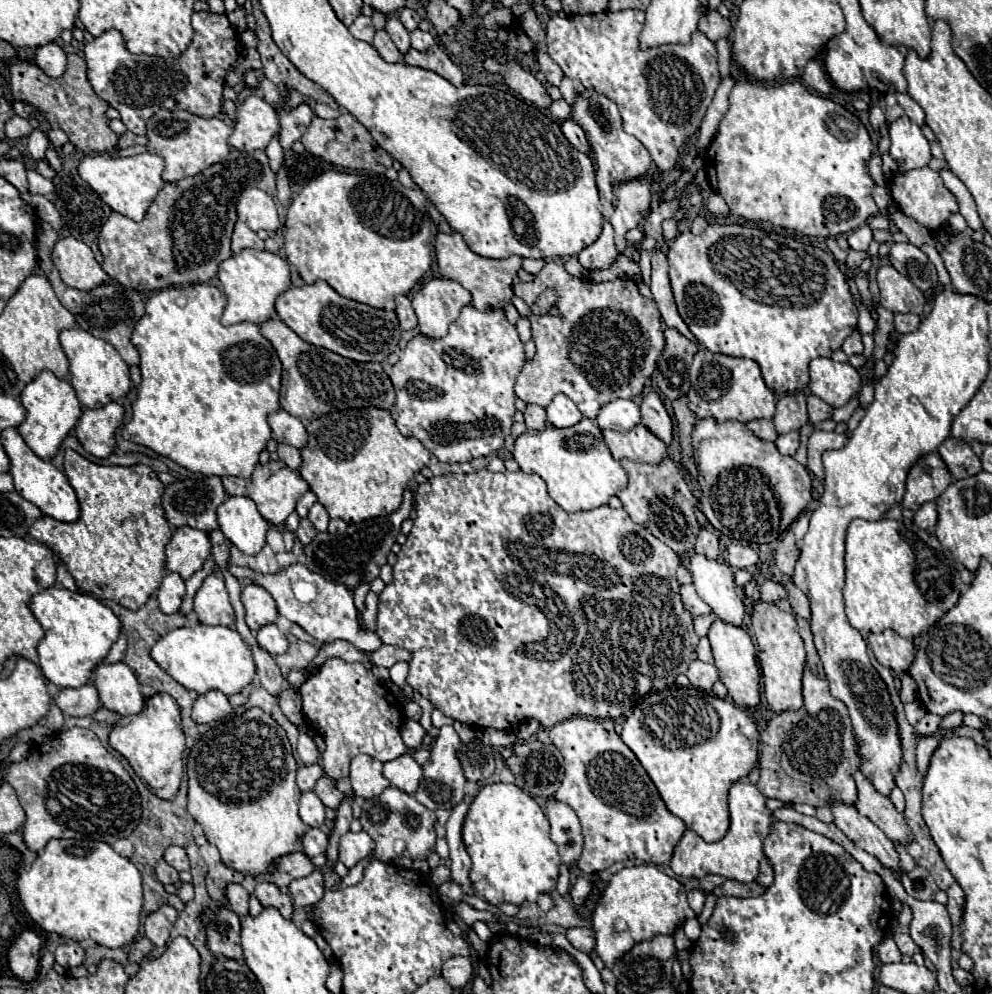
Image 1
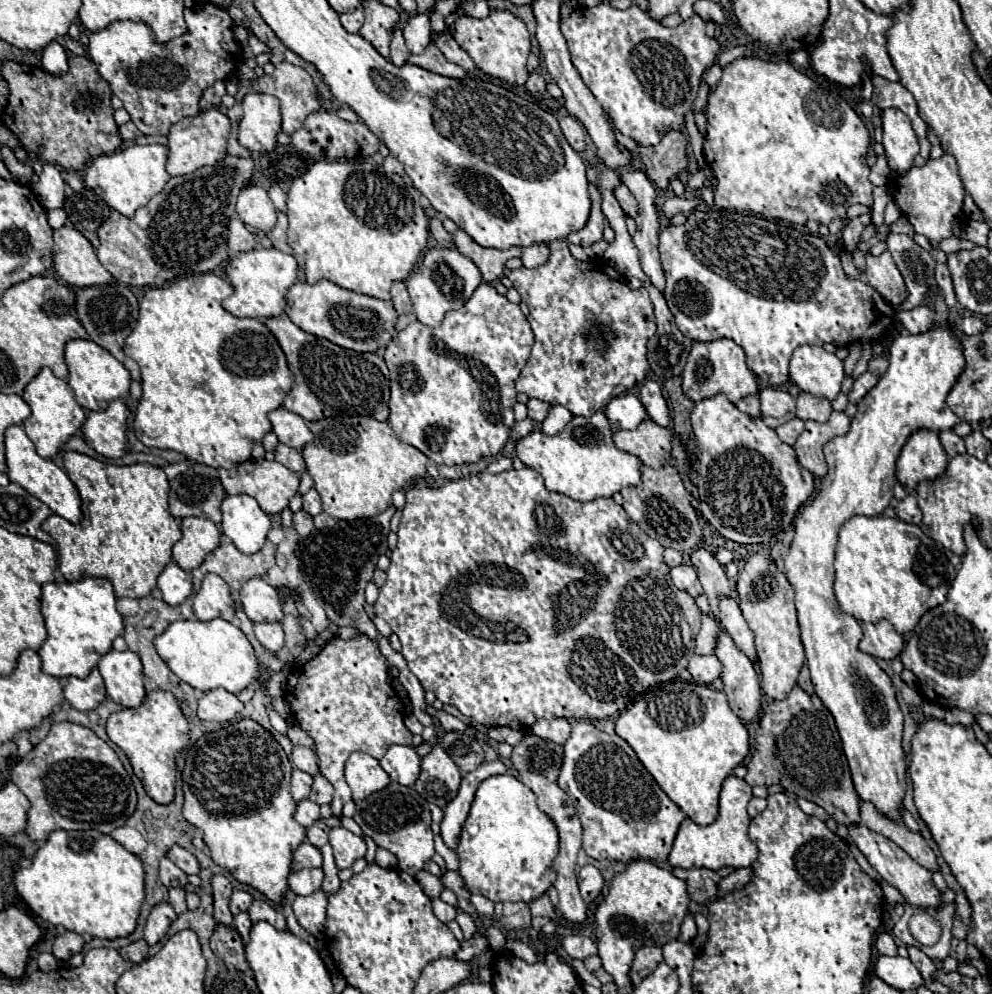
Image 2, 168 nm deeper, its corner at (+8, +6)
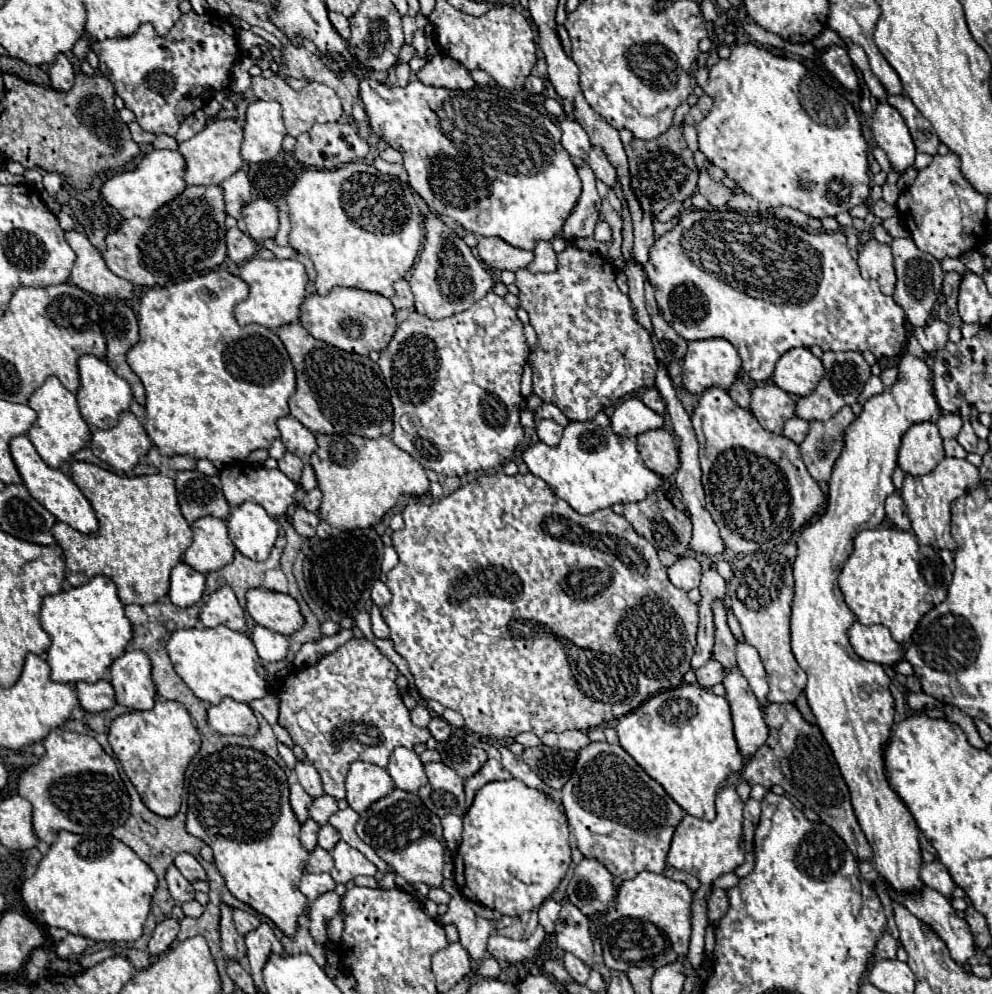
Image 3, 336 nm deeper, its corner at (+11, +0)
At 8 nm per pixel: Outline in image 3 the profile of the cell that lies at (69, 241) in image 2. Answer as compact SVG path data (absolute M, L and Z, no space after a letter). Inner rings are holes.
M65 231L65 241L77 255L69 277L77 287L103 299L131 299L133 285L127 279L113 275L105 267L101 253L85 235L77 231Z

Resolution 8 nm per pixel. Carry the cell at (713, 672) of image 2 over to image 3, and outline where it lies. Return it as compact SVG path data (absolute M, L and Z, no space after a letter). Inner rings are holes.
M711 659L711 661L707 661L703 667L695 669L695 675L697 675L697 681L699 681L701 687L711 689L713 685L717 685L717 683L723 681L723 671L725 671L725 669L721 667L721 663L717 663L715 659Z

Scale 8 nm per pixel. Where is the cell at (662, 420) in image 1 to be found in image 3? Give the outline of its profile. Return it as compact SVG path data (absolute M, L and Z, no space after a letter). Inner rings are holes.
M655 387L647 389L647 391L643 393L641 401L643 401L649 409L657 411L657 415L663 415L663 413L665 413L665 403L663 403L663 397L661 397L661 393L659 393Z

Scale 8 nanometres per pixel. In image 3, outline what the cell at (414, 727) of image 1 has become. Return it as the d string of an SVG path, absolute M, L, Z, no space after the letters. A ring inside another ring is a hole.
M421 703L411 711L411 721L413 721L417 727L425 727L425 725L429 723L429 719L431 719L431 713L429 713L429 709L427 709L425 705L421 705Z

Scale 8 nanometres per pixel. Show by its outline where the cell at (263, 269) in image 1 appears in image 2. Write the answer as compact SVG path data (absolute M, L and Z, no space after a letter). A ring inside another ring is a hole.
M260 247L232 257L226 265L226 275L234 285L234 295L222 301L224 309L228 309L236 317L270 319L284 315L286 293L296 283L298 277L298 261L294 259L294 255L282 253L280 249Z

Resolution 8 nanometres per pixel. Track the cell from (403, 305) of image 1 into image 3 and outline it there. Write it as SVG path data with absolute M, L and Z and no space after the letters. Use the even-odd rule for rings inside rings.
M399 279L395 285L395 295L391 297L391 303L395 309L411 309L413 307L413 293L409 289L409 283L405 279Z

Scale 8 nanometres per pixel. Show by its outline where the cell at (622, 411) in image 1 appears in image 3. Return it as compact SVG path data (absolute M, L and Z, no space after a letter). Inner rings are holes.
M637 397L623 399L611 413L611 427L621 437L637 437L649 429L659 429L663 417L651 411Z

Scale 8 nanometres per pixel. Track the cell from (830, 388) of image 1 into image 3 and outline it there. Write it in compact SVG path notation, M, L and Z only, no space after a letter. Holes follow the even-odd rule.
M791 349L787 351L773 373L773 383L787 391L789 395L805 397L815 391L817 383L823 379L825 367L819 357L809 349Z

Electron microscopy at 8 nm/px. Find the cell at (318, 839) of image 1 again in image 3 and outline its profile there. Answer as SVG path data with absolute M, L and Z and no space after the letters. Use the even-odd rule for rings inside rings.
M323 825L321 831L319 831L319 837L317 837L317 845L323 847L323 849L327 849L327 851L331 851L339 839L341 837L339 837L339 831L335 827Z

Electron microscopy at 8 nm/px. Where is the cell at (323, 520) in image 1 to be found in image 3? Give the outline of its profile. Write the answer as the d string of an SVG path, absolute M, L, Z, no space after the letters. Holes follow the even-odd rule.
M315 487L315 489L311 489L311 491L305 495L303 507L305 507L307 511L311 511L311 513L317 513L317 511L319 511L319 505L321 505L321 491Z

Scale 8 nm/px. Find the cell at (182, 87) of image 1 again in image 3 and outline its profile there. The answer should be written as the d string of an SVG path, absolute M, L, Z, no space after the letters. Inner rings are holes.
M195 11L181 15L181 19L173 25L173 29L165 37L157 37L153 25L145 23L129 37L95 41L91 49L99 57L99 71L113 83L115 93L123 99L125 107L135 113L141 129L153 135L171 135L171 137L177 135L187 115L195 113L197 109L203 109L213 99L215 91L229 87L231 67L239 59L237 33L233 25L215 13L197 15Z

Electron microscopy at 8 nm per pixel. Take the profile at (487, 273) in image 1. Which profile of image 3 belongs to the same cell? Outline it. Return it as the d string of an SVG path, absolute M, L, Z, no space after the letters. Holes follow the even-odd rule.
M479 237L477 251L479 251L479 261L483 261L493 271L497 271L497 269L499 271L501 269L517 271L517 269L527 267L533 261L531 251L511 247L497 237Z

